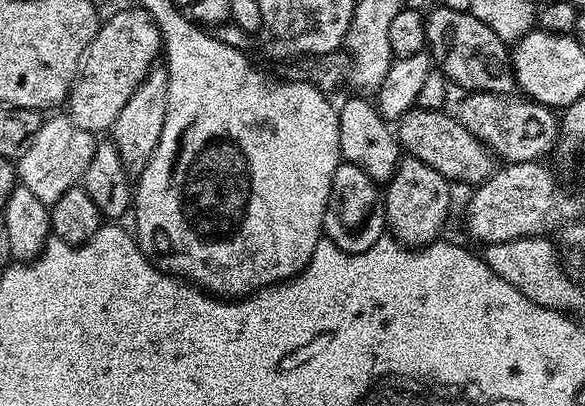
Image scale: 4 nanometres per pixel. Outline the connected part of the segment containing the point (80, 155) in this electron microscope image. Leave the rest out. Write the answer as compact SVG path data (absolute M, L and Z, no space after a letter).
M66 114L55 116L52 120L51 117L44 119L37 138L33 138L33 146L29 146L27 153L17 161L18 183L36 198L41 198L43 204L55 204L65 190L76 187L82 181L96 143L96 133L81 130L81 126L74 124Z

